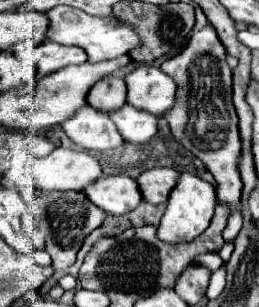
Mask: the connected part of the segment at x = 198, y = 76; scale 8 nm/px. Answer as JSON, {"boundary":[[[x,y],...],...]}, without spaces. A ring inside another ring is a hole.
{"boundary":[[[205,26],[201,32],[195,32],[183,52],[167,58],[161,64],[161,70],[177,84],[175,104],[163,116],[171,128],[171,134],[213,174],[219,202],[225,202],[231,210],[235,210],[235,202],[239,202],[243,190],[239,176],[241,136],[237,128],[237,112],[231,102],[231,68],[225,62],[225,48],[219,44],[215,30]]]}

